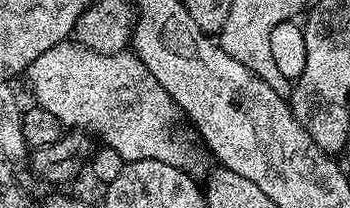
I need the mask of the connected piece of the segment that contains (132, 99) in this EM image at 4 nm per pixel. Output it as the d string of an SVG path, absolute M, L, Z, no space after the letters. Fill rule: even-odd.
M73 40L55 44L55 48L47 48L39 60L30 64L27 71L29 86L33 89L36 105L47 108L51 116L61 122L62 127L76 128L96 136L106 146L119 152L122 163L128 164L139 158L150 158L166 162L172 166L189 168L197 158L197 150L189 143L185 134L173 134L173 121L179 118L177 105L173 98L156 80L149 75L147 68L132 52L120 54L100 54L86 50L84 46Z

